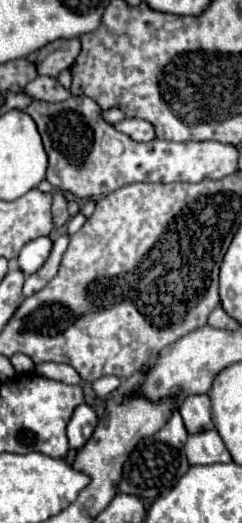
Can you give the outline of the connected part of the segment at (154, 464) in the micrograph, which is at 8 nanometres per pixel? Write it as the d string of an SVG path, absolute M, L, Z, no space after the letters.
M176 410L160 432L156 432L150 438L144 438L134 448L134 452L128 456L128 460L124 462L122 482L118 484L118 490L122 494L138 496L138 498L144 498L144 500L158 498L160 494L166 494L168 490L172 490L178 484L178 480L190 468L190 464L186 460L186 454L184 454L184 442L186 442L186 438L188 438L188 432L184 428L180 412Z

